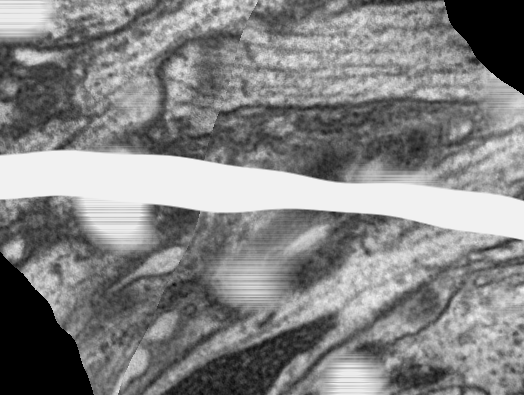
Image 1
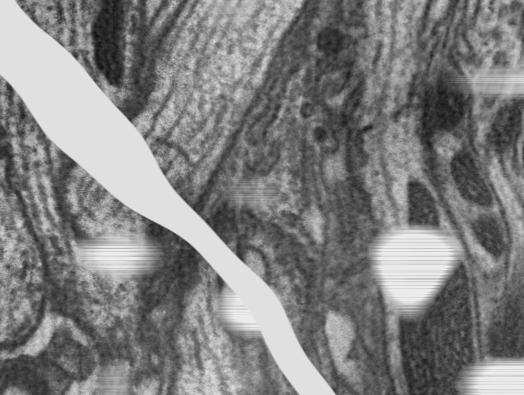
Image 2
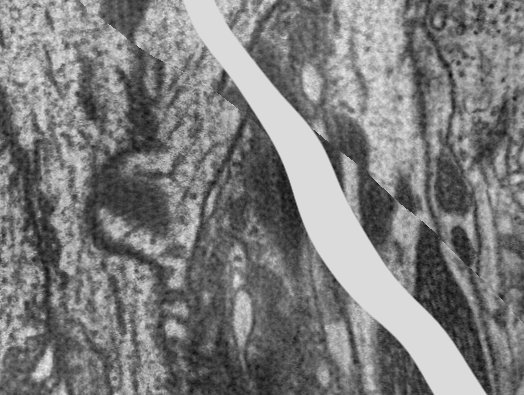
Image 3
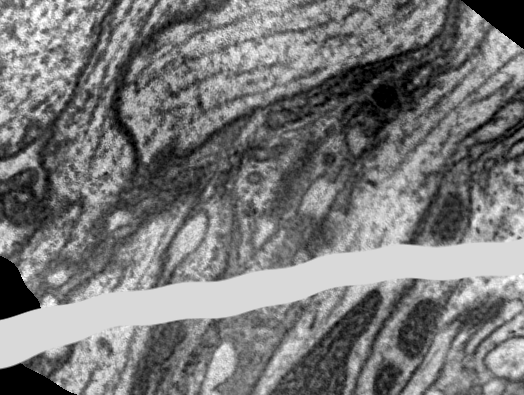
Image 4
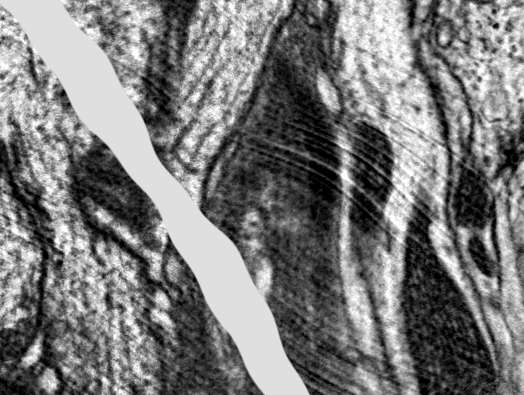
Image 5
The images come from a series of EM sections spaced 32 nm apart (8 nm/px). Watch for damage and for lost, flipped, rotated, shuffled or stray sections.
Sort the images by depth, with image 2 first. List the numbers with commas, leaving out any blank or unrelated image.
2, 4, 1, 3, 5

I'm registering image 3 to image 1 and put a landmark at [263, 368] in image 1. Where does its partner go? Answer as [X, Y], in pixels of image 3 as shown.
[439, 281]

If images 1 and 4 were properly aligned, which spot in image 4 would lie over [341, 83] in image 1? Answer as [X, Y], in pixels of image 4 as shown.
[290, 67]

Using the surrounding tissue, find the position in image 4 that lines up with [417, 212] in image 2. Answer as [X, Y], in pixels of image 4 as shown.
[352, 317]

